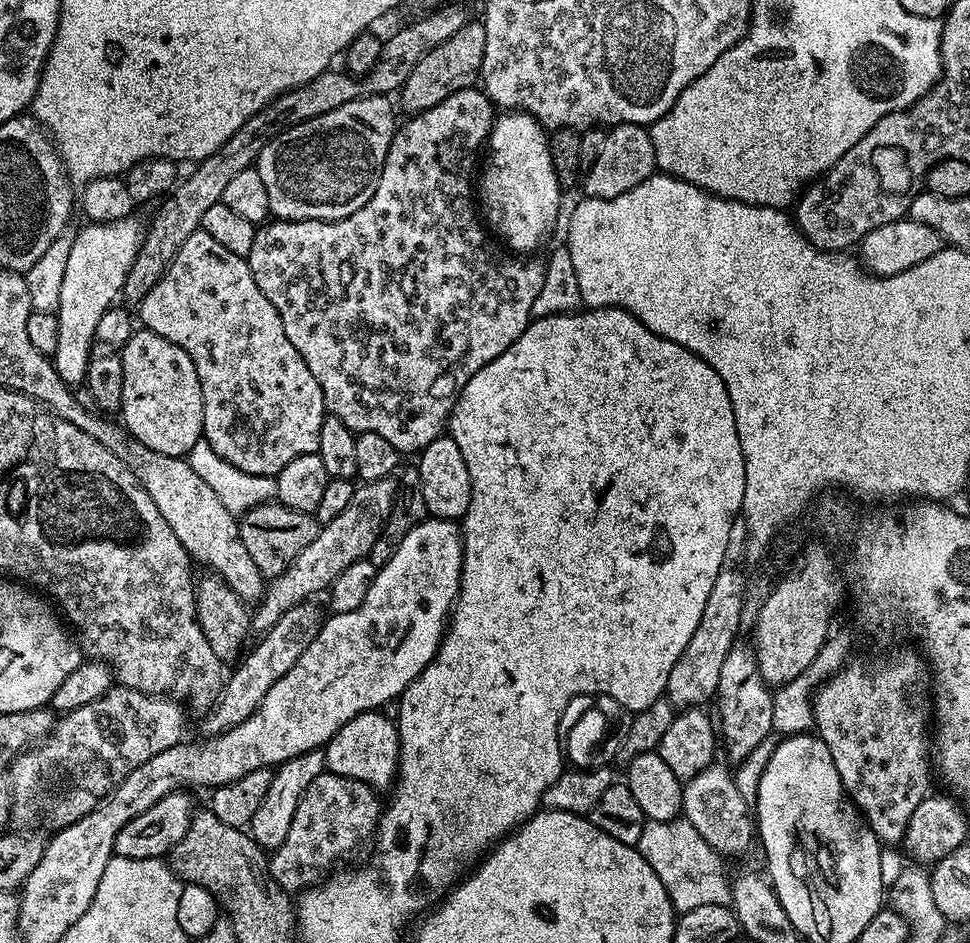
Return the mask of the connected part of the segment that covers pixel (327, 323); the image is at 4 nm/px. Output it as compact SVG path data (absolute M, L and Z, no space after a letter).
M476 86L458 90L458 94L450 94L450 98L438 102L438 106L430 106L430 110L409 115L407 119L392 135L378 190L374 190L374 198L370 198L370 202L366 202L362 210L354 210L354 214L344 220L273 219L257 227L254 246L250 246L250 254L246 259L258 290L262 290L262 294L270 298L274 310L278 310L282 326L286 330L286 338L290 338L294 350L302 354L302 362L310 366L310 374L318 378L318 386L322 386L325 409L331 415L342 418L342 422L346 422L352 432L382 434L382 438L386 438L386 442L390 442L390 446L394 446L402 454L416 454L445 431L448 418L452 415L452 407L456 405L466 382L470 382L470 378L474 378L474 374L478 374L482 366L501 356L528 328L533 319L534 300L542 290L545 265L532 260L536 258L521 258L505 250L493 239L478 215L478 208L474 203L472 167L476 164L476 151L485 147L488 134L492 130L494 105L487 92Z

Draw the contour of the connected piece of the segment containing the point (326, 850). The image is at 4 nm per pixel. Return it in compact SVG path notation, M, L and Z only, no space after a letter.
M325 770L306 786L302 798L298 802L298 810L294 810L294 822L290 822L290 831L286 833L286 842L271 853L272 861L267 861L266 868L273 884L289 893L299 894L305 888L319 885L337 867L335 865L343 856L348 856L363 840L371 841L380 821L382 800L379 800L377 789L372 785L355 780L349 776L339 776Z

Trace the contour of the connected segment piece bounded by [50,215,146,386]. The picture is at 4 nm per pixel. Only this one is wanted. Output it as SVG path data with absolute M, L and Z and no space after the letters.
M135 215L122 218L118 222L106 222L105 224L85 223L84 229L74 236L70 254L66 258L66 274L62 274L62 294L58 298L58 350L54 350L51 361L55 364L60 377L69 386L83 385L88 378L88 362L94 355L94 341L98 322L102 314L106 314L108 308L121 299L124 291L124 283L134 266L134 262L140 253L140 247L144 245L145 225L136 221Z

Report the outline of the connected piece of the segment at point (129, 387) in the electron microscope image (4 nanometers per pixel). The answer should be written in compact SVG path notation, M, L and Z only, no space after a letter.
M147 330L133 331L132 337L125 342L122 351L119 353L122 362L122 402L120 403L119 415L124 416L122 419L123 427L133 440L141 443L150 450L154 450L158 454L166 454L167 456L183 456L187 457L189 450L194 446L194 442L202 439L204 434L204 403L202 402L202 386L198 382L198 370L194 366L194 362L190 358L190 354L186 354L186 350L182 350L182 346L174 346L174 342L170 342L166 338L162 338L162 334L154 334Z

